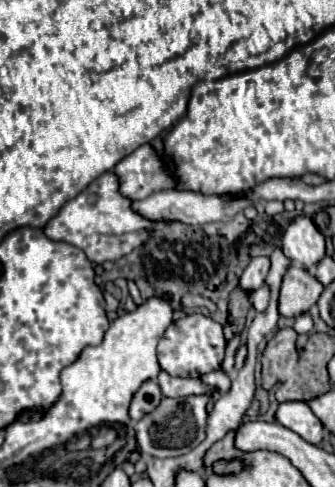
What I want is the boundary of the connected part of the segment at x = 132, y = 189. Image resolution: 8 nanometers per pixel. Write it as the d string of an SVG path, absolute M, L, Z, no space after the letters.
M150 144L126 156L114 172L120 176L120 192L132 200L144 200L152 192L176 188L176 164Z

